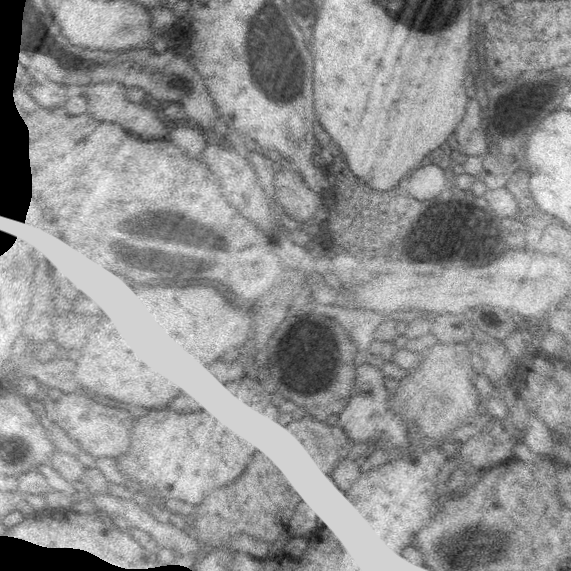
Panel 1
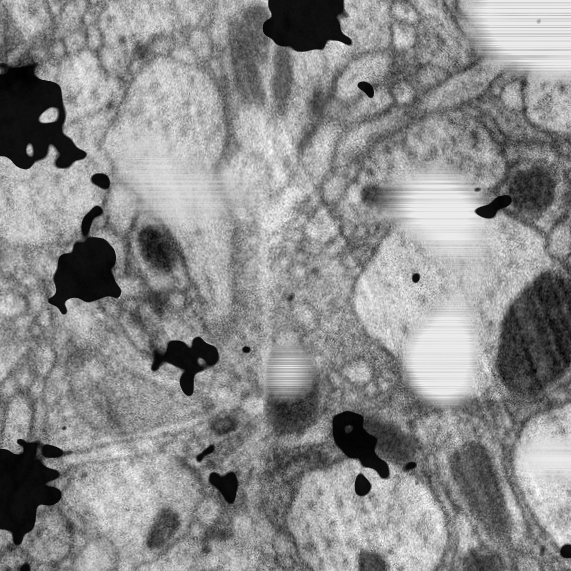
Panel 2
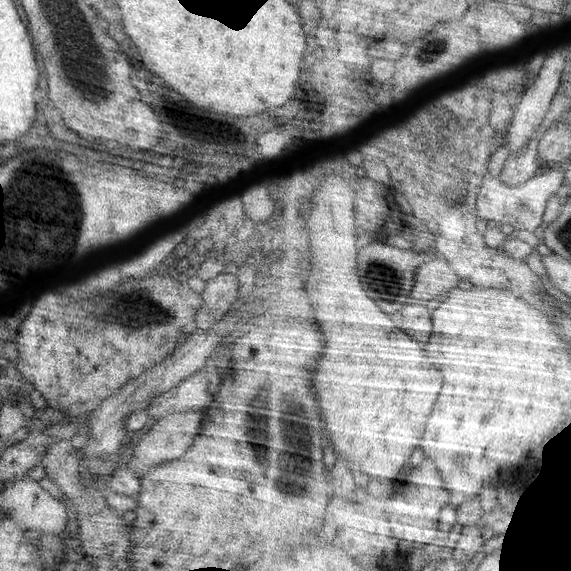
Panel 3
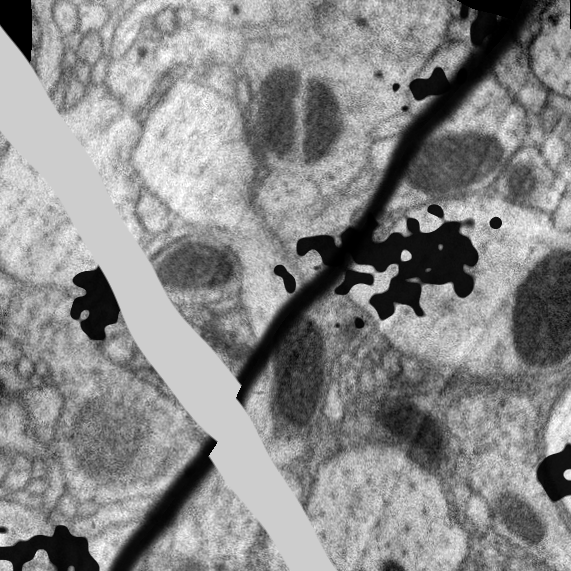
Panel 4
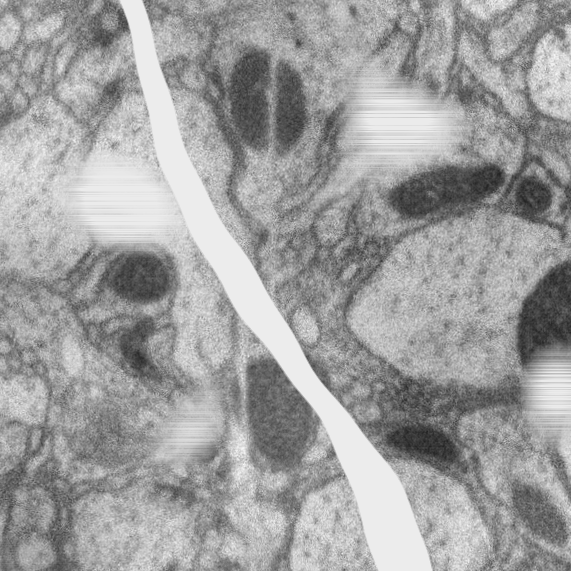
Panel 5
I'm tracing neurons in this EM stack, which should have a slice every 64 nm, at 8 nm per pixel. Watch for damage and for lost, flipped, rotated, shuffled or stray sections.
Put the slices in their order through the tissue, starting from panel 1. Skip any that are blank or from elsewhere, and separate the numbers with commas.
1, 4, 5, 3, 2

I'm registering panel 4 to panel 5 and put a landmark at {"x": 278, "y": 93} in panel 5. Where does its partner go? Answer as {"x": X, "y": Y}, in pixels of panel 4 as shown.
{"x": 307, "y": 103}

